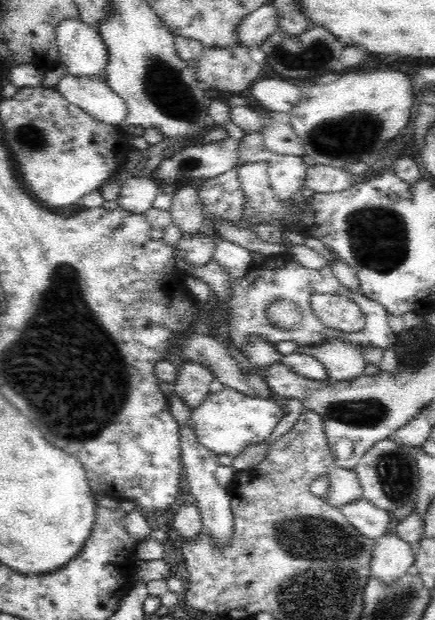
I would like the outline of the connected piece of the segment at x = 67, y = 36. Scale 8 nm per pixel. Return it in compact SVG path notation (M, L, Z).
M81 19L64 20L57 27L56 42L66 74L106 77L108 48L97 28Z

